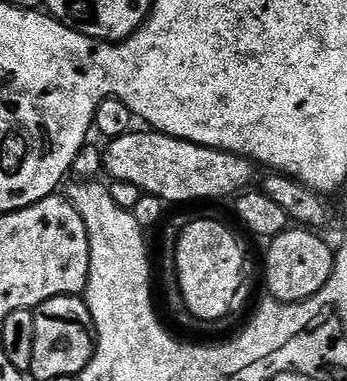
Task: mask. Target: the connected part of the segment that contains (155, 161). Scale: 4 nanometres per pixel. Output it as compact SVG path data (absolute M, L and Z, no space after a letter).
M138 129L132 130L128 133L123 134L115 139L110 140L103 152L103 167L106 176L110 180L132 183L132 185L136 186L139 189L140 194L147 194L149 196L157 196L164 203L170 203L170 201L211 201L214 197L227 197L230 198L232 195L238 195L244 190L248 188L247 185L251 180L255 177L255 172L257 172L256 166L252 164L250 161L246 161L243 157L238 157L235 153L226 153L225 151L221 151L220 149L210 149L209 147L205 147L204 145L194 145L193 143L189 143L188 141L182 141L181 139L177 139L176 137L170 137L169 135L165 135L164 133L156 133L154 131L143 131L147 133L141 133Z

